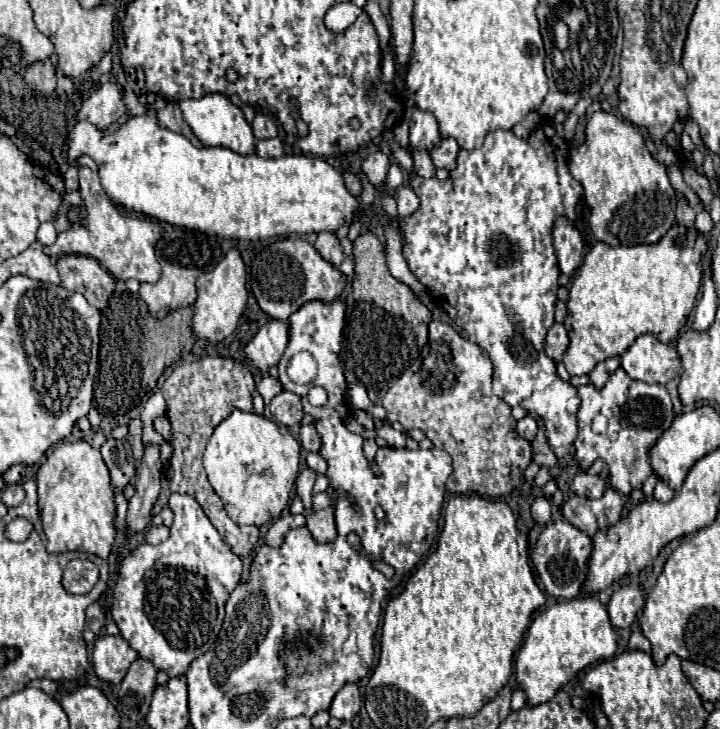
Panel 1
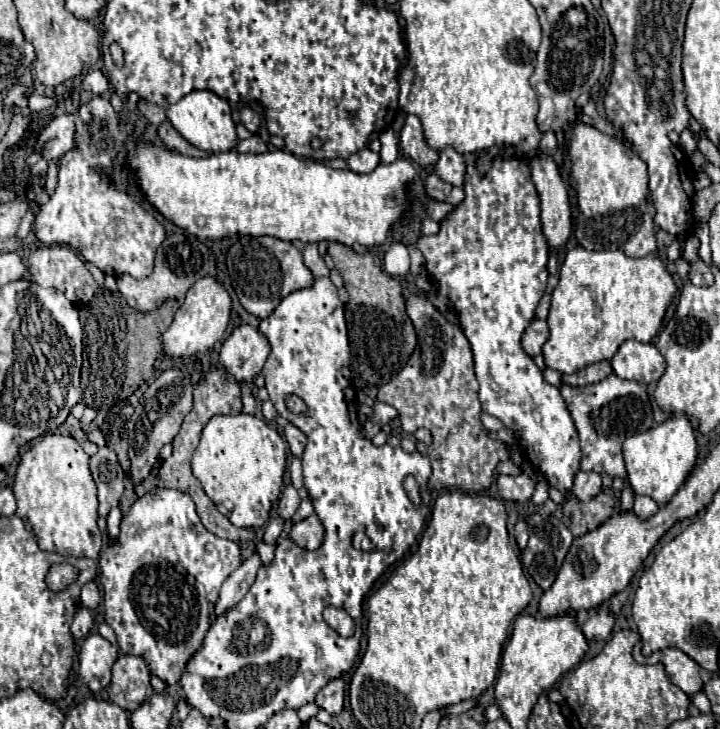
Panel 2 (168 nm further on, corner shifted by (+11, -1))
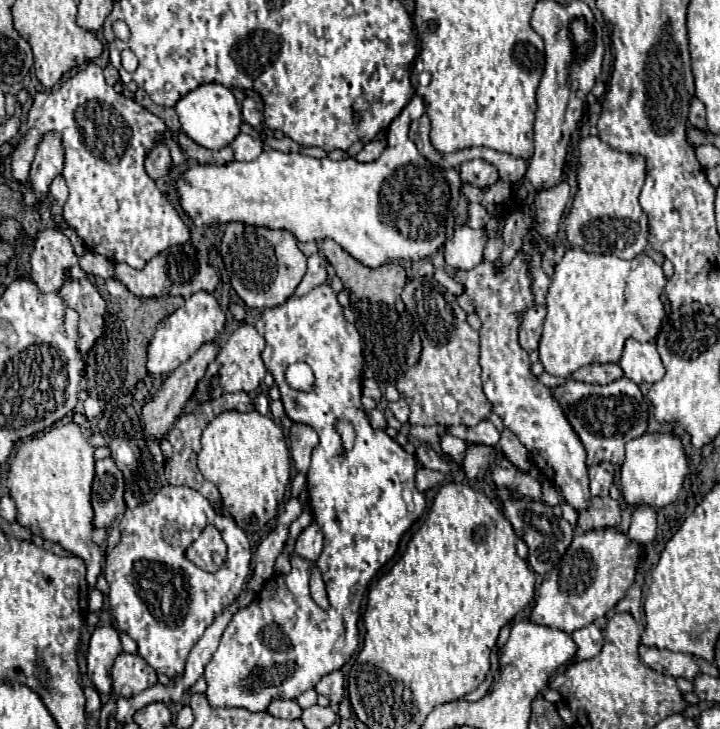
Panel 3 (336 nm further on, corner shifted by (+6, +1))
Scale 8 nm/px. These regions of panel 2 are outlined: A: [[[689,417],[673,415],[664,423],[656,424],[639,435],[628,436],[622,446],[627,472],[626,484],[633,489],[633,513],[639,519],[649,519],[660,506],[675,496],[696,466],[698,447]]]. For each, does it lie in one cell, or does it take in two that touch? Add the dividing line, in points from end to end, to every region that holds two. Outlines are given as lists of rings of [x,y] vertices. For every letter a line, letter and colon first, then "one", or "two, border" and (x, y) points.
A: two, border (636, 495), (647, 494), (659, 506)

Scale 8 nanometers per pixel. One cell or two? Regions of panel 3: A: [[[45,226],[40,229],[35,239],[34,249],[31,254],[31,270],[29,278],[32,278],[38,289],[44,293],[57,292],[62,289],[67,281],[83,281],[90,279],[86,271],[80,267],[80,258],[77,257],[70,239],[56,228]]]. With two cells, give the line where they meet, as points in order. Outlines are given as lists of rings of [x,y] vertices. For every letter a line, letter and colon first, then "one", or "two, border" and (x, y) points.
A: one

